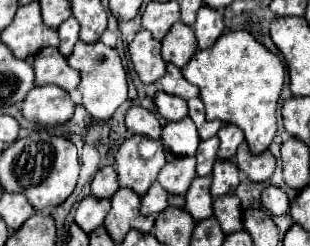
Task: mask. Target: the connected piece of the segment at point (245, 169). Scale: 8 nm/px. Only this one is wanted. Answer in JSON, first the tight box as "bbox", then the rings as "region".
{"bbox":[236,141,276,183],"region":[[[244,141],[236,153],[236,165],[250,181],[262,183],[272,177],[274,167],[276,167],[276,159],[270,151],[264,151],[260,155],[252,155],[248,149],[248,143]]]}

